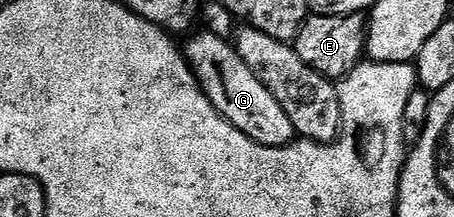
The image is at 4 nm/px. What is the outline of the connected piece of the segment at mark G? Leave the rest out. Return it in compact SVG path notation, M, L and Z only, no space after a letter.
M206 32L192 33L185 42L185 53L191 70L195 73L195 79L201 84L205 96L217 108L237 132L245 132L249 140L253 140L262 146L269 148L281 148L296 141L297 135L293 128L293 120L289 120L285 108L277 104L273 92L249 72L249 64L241 60L241 56L235 51L234 45L228 39L221 36L213 36Z

